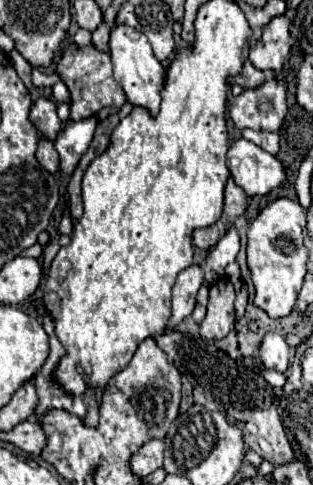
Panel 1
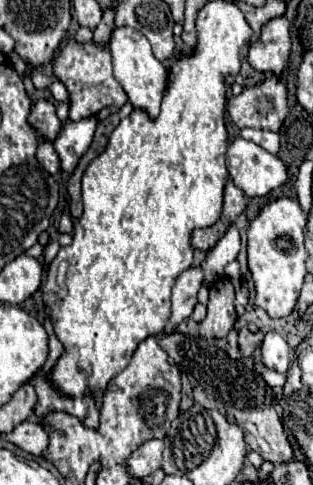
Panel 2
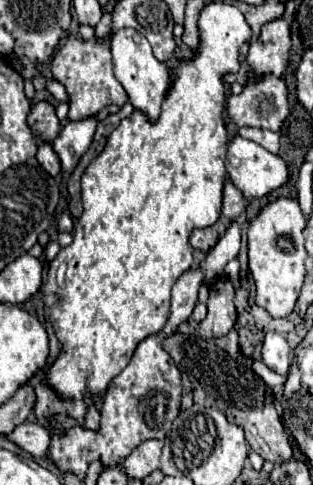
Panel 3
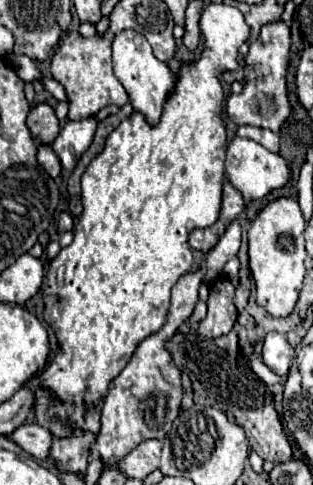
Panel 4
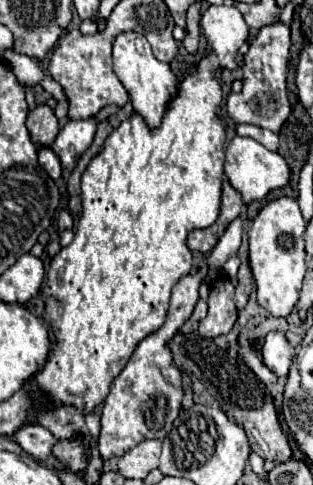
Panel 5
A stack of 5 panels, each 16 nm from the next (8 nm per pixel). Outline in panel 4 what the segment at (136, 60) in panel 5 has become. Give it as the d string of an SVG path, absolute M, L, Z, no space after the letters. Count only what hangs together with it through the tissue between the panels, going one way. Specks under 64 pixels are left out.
M124 30L116 34L112 42L112 60L114 60L114 74L126 88L134 110L140 112L148 120L148 124L156 126L164 112L164 102L168 100L168 96L172 96L176 88L174 72L168 68L168 64L154 58L148 40L134 30Z

